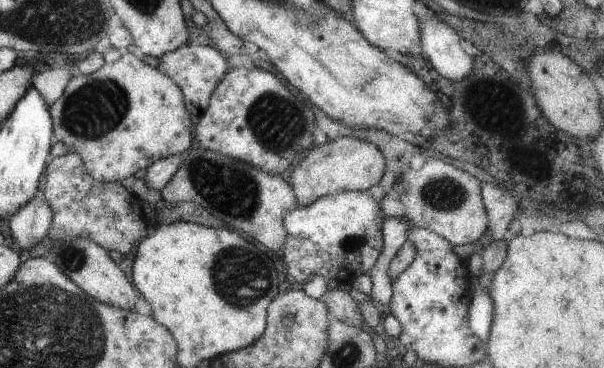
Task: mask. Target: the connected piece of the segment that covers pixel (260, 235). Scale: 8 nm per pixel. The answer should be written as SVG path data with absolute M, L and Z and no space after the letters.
M193 144L183 153L178 164L178 170L169 178L162 190L159 190L161 200L166 204L178 204L178 202L189 202L200 206L207 212L222 221L227 228L240 230L244 234L248 234L250 238L254 238L256 242L260 242L266 248L272 248L273 251L278 250L284 244L284 226L282 226L282 216L284 212L298 208L294 192L287 183L285 176L279 174L270 174L264 172L256 166L250 166L246 162L216 154L210 150L204 150L200 146Z

